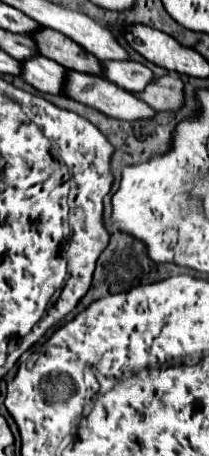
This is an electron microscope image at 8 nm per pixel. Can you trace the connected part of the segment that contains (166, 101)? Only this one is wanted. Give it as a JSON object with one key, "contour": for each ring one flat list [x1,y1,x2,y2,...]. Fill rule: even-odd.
{"contour":[[169,73,163,77,155,77,155,81,151,81,151,85,143,93,135,95,155,111,171,111,183,105,183,83,179,75]]}

